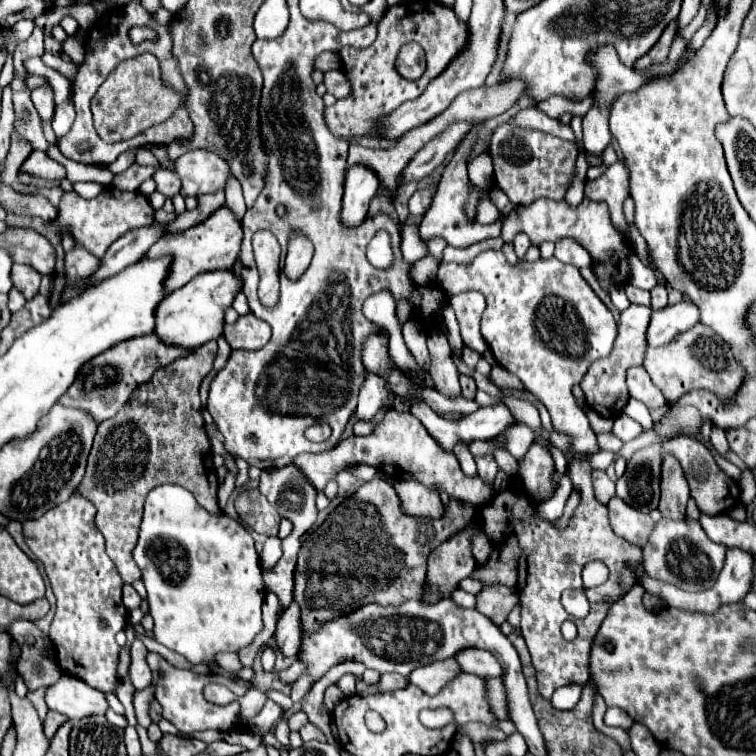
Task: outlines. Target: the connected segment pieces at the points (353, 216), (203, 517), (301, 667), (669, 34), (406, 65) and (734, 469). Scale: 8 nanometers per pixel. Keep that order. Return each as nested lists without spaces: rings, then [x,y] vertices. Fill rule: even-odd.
[[[350,167],[344,183],[340,223],[344,227],[360,227],[368,217],[368,203],[378,191],[378,177],[366,167]]]
[[[166,483],[148,493],[134,561],[142,571],[142,581],[148,591],[156,641],[184,655],[192,665],[210,663],[218,653],[240,651],[262,631],[262,603],[266,587],[254,539],[236,519],[208,513],[184,487]]]
[[[297,660],[287,670],[278,672],[278,676],[283,683],[291,683],[297,680],[305,671],[306,665]]]
[[[670,23],[670,27],[666,27],[666,31],[662,33],[662,39],[658,39],[658,43],[642,57],[634,63],[634,69],[638,71],[644,71],[652,65],[660,65],[668,59],[668,51],[670,51],[670,45],[672,45],[672,39],[674,39],[674,33],[676,33],[676,23]]]
[[[410,42],[400,48],[396,58],[396,69],[404,79],[418,79],[426,69],[426,55],[418,43]]]
[[[712,451],[712,456],[714,457],[718,466],[732,479],[738,481],[740,478],[741,470],[731,462],[727,461],[721,456],[718,456],[716,451]]]

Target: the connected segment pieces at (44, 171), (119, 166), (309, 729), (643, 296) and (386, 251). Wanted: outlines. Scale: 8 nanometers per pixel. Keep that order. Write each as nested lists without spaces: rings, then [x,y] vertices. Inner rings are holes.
[[[32,151],[30,157],[26,159],[26,163],[22,165],[22,171],[28,171],[28,173],[34,173],[38,177],[46,177],[46,179],[62,179],[66,175],[64,167],[50,159],[44,151]]]
[[[131,149],[123,154],[121,154],[117,160],[115,160],[113,163],[108,165],[108,169],[114,174],[120,174],[124,172],[130,165],[132,165],[135,162],[135,155],[136,155],[137,149]]]
[[[306,723],[302,729],[300,729],[300,735],[302,735],[302,741],[310,741],[310,739],[318,739],[318,741],[326,741],[324,733],[312,725],[312,723]]]
[[[626,285],[626,295],[630,299],[630,303],[638,303],[638,305],[650,305],[650,291]]]
[[[378,231],[378,235],[368,245],[368,261],[378,267],[386,269],[392,263],[392,249],[390,249],[390,237],[386,231]]]

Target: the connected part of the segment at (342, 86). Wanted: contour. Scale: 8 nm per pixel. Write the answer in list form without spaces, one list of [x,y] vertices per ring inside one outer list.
[[[340,69],[324,71],[324,85],[326,85],[328,93],[332,93],[336,99],[342,99],[350,93],[350,85],[348,85],[348,81]]]

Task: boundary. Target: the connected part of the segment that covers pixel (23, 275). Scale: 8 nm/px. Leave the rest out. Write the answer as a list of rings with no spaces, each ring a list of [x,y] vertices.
[[[14,265],[10,271],[12,283],[14,287],[30,301],[34,295],[38,295],[38,287],[40,287],[40,273],[30,267],[30,265]]]

